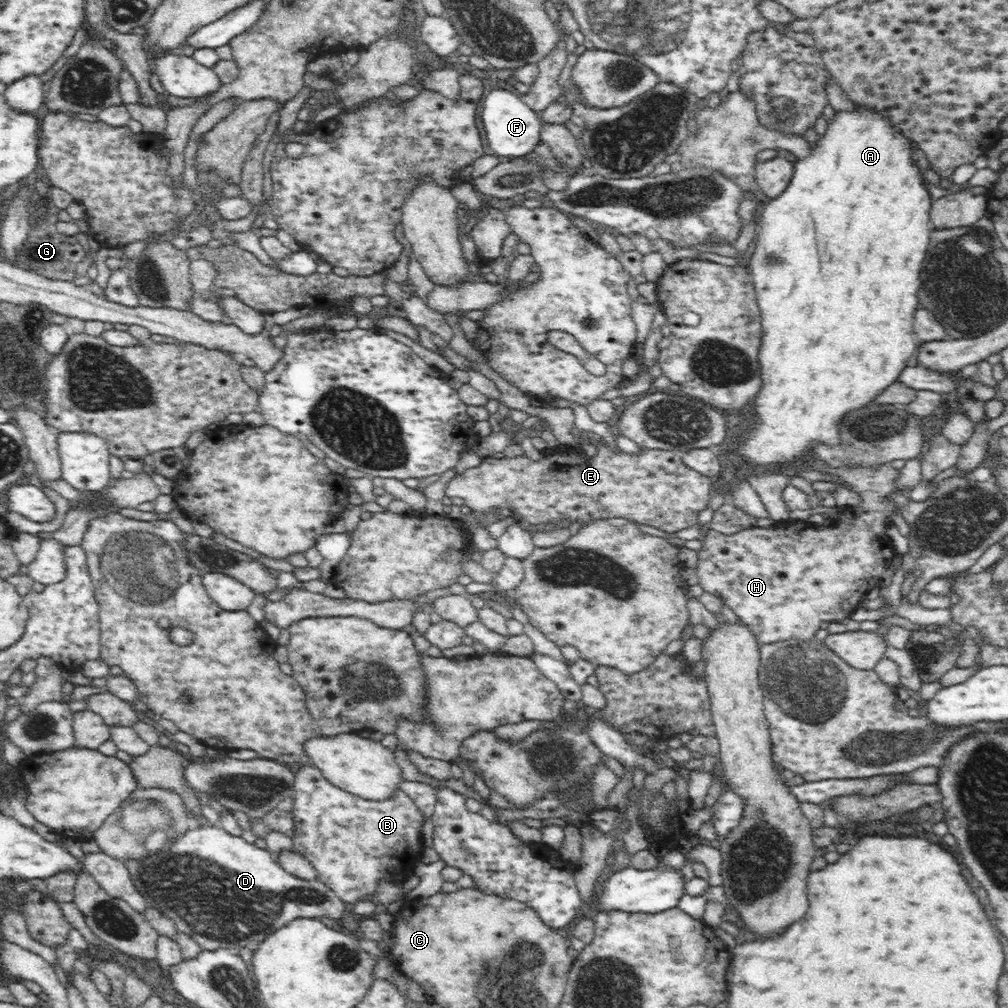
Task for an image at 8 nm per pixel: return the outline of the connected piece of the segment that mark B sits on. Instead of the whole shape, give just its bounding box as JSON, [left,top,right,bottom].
[290,766,425,907]

